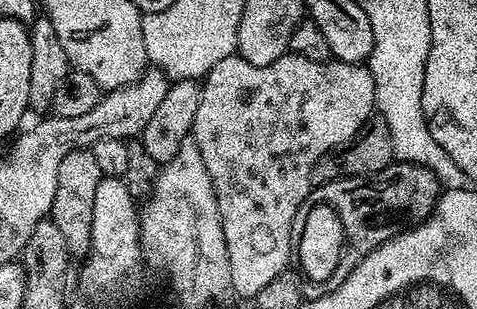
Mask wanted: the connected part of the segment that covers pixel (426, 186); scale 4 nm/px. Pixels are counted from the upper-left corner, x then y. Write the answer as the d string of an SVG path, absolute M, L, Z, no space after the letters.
M393 161L391 166L363 175L359 180L352 176L337 179L337 182L309 189L306 196L306 200L310 200L311 196L316 204L332 206L332 224L336 224L336 216L340 226L340 246L336 268L330 278L330 292L334 292L334 288L338 288L338 284L342 284L352 269L370 252L374 252L374 248L389 242L395 234L409 229L413 224L423 222L436 209L436 200L442 193L434 172L409 162Z

